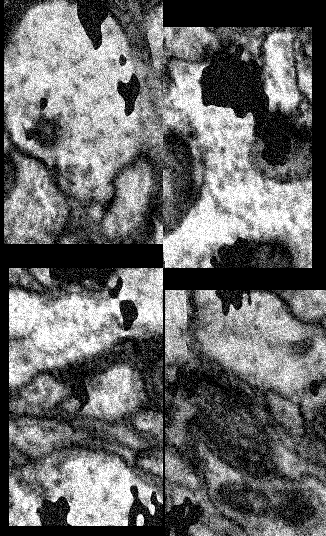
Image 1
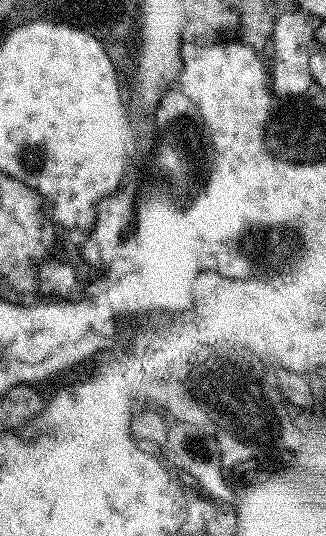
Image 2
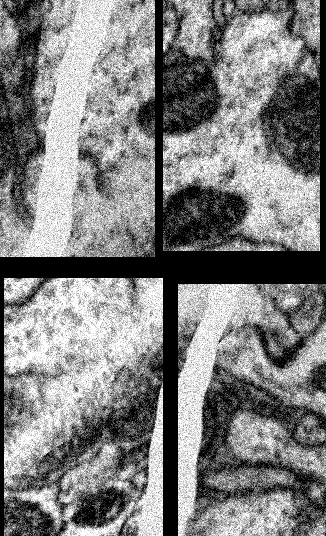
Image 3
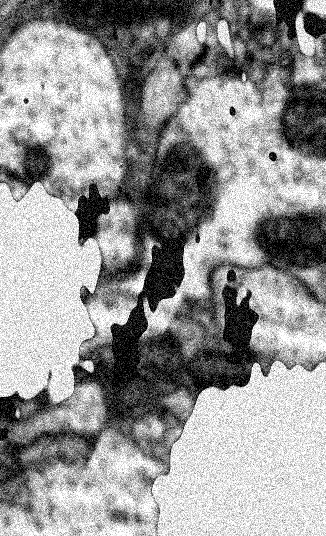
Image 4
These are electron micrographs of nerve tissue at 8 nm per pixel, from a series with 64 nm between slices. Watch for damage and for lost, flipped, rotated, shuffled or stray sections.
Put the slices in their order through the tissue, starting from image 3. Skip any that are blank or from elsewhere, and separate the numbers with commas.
3, 4, 2, 1

